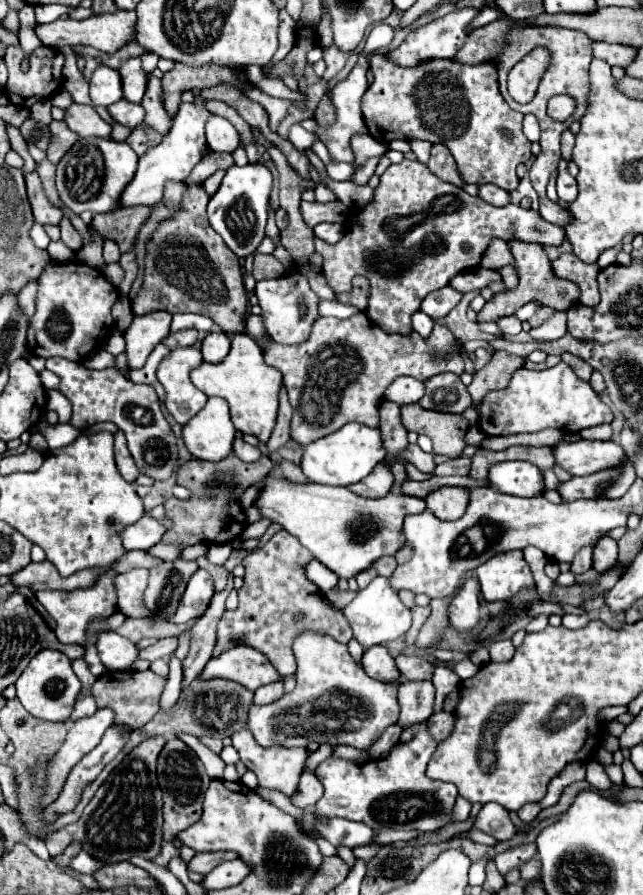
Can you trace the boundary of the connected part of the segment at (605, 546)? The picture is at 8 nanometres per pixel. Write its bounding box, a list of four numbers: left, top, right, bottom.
[592,536,618,574]

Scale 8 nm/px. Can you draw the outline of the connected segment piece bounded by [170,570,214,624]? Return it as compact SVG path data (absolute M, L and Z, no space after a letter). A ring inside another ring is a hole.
M198 570L190 582L188 582L188 588L180 600L180 606L178 606L178 612L174 614L174 618L170 622L174 624L184 624L188 620L194 620L194 618L200 618L206 608L210 606L210 598L214 594L214 582L212 582L212 576L206 572L206 570Z

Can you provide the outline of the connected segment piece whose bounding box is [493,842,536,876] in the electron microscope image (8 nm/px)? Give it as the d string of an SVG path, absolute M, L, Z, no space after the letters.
M524 844L518 848L512 848L508 852L496 854L493 860L502 876L506 876L510 870L520 868L524 862L528 862L532 856L536 856L536 844Z

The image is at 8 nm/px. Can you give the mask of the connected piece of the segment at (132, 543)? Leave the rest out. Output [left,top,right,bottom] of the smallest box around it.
[122,514,166,550]

